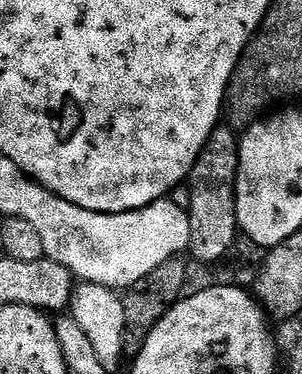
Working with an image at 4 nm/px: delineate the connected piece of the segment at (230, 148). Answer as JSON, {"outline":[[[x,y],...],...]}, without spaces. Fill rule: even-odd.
{"outline":[[[218,125],[207,137],[207,145],[199,153],[195,165],[191,169],[187,186],[191,192],[191,205],[188,207],[191,221],[191,241],[188,254],[194,255],[201,263],[217,263],[233,247],[233,242],[239,239],[237,225],[237,170],[239,169],[239,142],[238,132],[228,125]]]}

